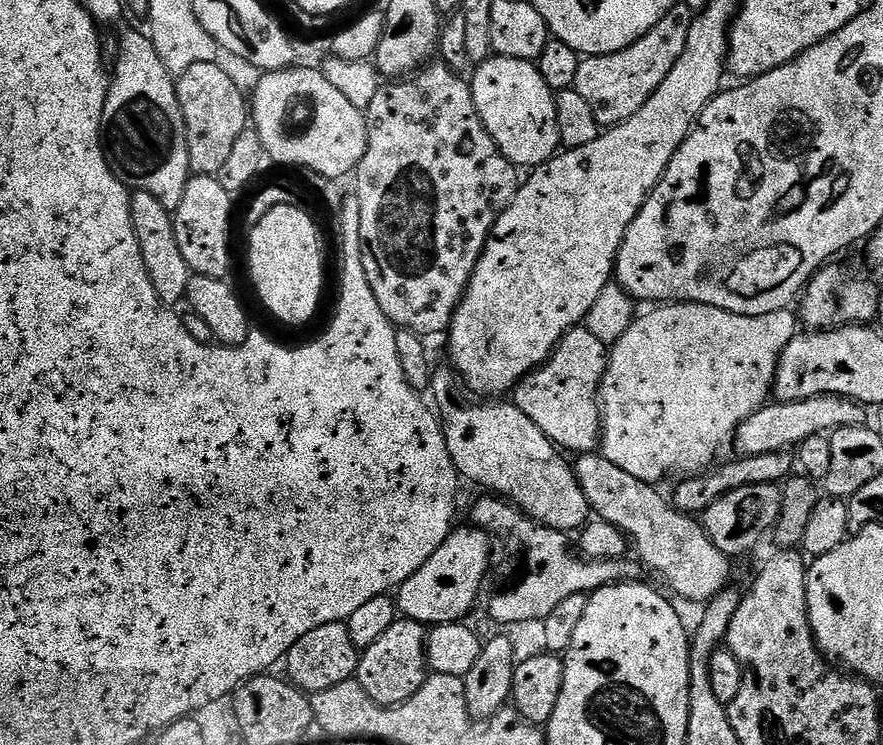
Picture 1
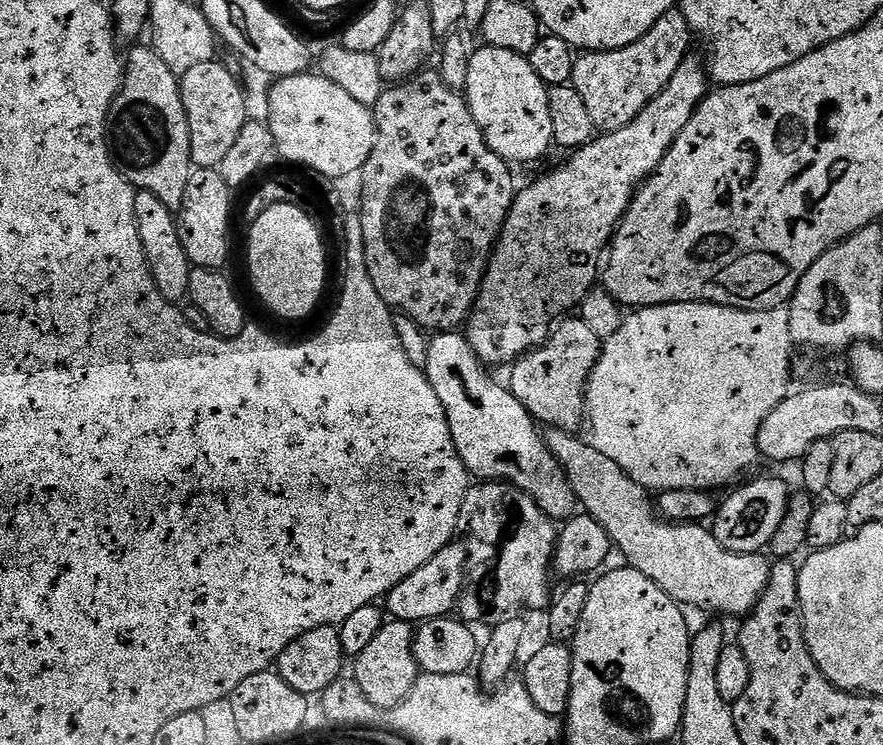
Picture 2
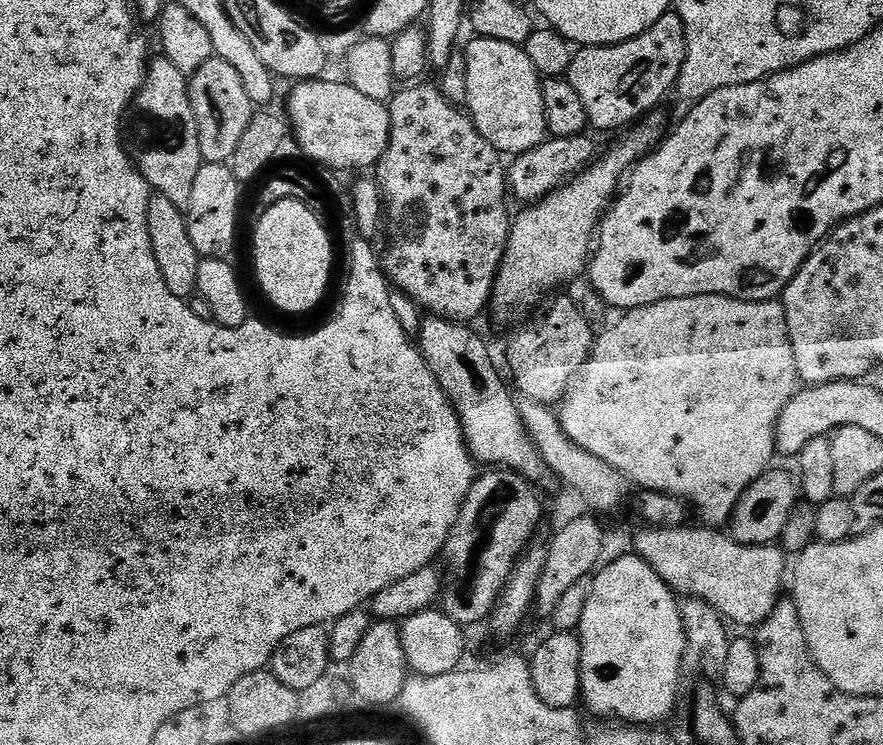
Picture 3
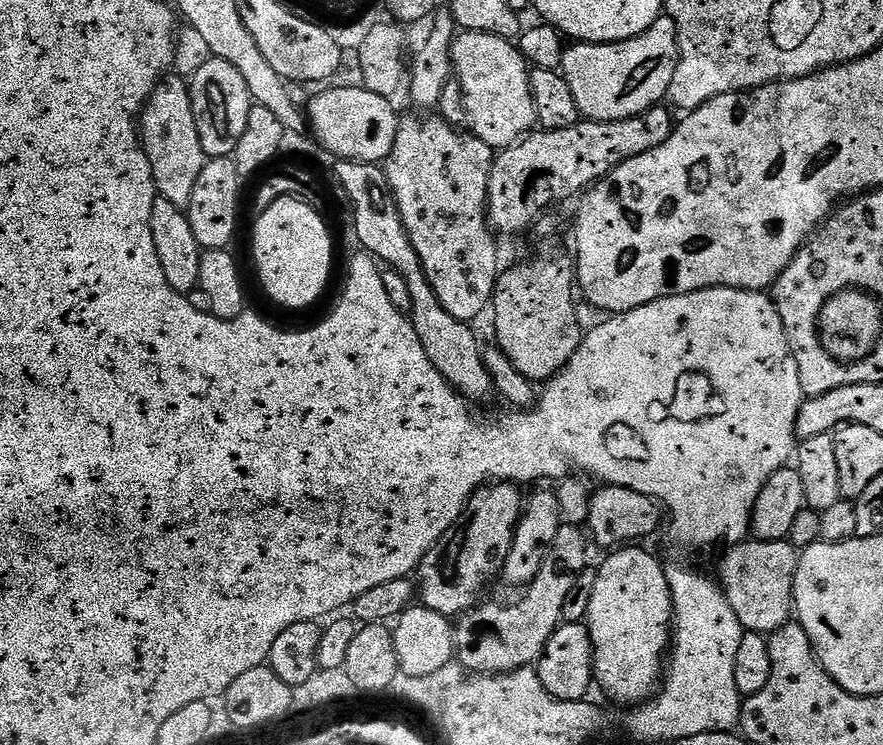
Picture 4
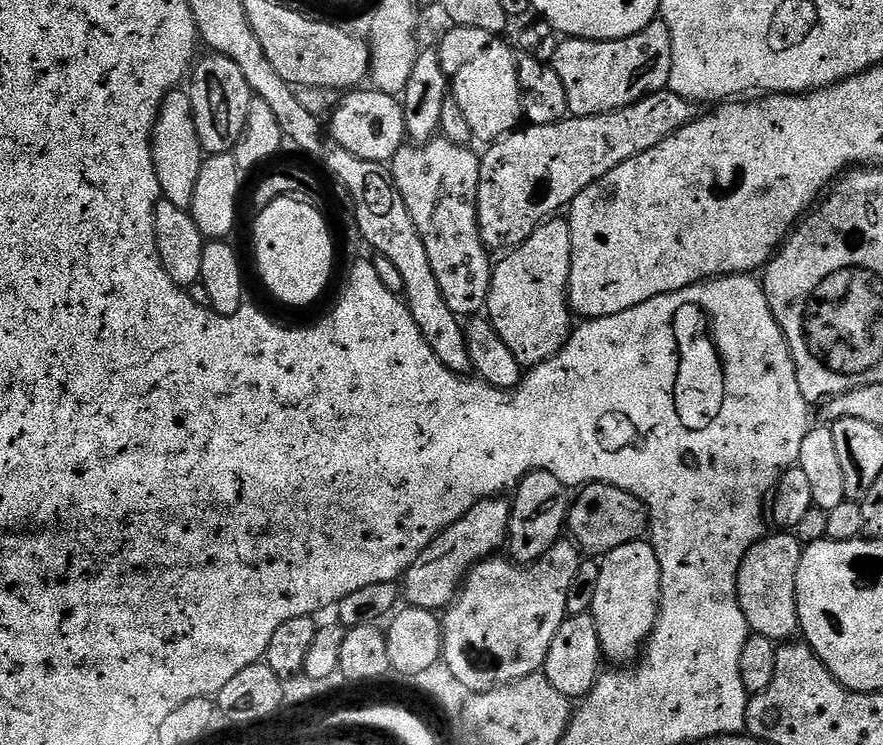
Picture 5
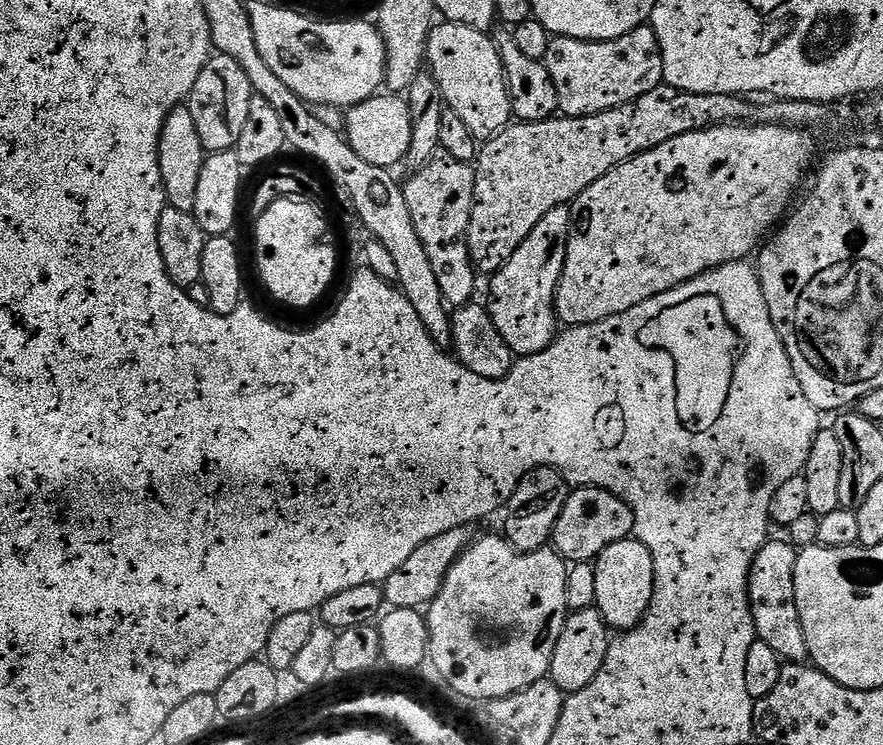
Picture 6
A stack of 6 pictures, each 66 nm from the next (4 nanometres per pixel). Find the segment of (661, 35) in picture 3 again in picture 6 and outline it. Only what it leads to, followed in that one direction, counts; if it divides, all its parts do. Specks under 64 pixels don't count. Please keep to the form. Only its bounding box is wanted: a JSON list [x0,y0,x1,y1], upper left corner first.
[543,26,664,116]

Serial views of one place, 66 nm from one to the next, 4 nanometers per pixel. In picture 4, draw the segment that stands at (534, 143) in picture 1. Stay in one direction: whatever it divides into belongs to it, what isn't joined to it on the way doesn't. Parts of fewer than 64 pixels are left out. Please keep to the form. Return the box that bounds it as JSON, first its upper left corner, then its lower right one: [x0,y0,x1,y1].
[452,31,537,150]

